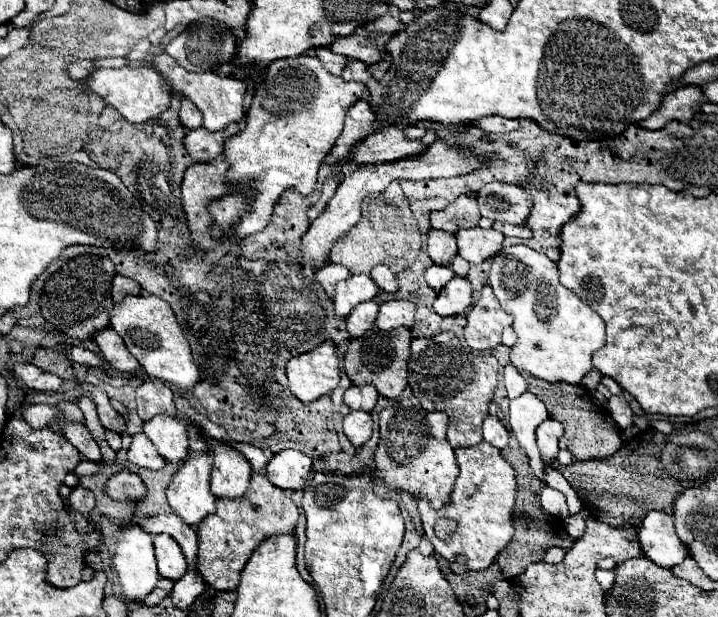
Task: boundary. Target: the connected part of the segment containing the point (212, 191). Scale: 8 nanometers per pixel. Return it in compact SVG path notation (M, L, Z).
M215 160L213 164L189 166L181 184L181 192L183 192L183 210L187 214L187 224L195 244L199 244L201 250L217 248L221 240L215 240L211 236L211 214L207 212L207 200L217 200L219 196L223 196L223 192L227 192L227 162Z

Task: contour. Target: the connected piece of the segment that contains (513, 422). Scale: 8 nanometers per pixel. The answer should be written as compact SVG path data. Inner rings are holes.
M531 392L521 394L519 398L511 400L509 404L509 426L523 450L527 452L531 460L533 474L542 482L545 482L543 475L543 462L539 456L539 448L535 444L535 430L537 426L547 420L549 414L545 410L545 404Z

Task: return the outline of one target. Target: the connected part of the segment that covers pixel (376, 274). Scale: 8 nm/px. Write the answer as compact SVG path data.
M375 266L373 270L371 270L371 278L375 280L375 284L381 288L381 290L385 290L385 292L397 292L397 276L387 268L387 266Z

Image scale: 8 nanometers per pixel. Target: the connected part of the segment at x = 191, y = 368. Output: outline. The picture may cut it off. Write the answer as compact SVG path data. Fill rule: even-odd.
M151 294L125 296L111 308L109 326L123 338L127 350L151 378L169 382L181 388L181 392L189 392L199 382L199 370L191 360L189 342L185 340L183 330L165 300Z

